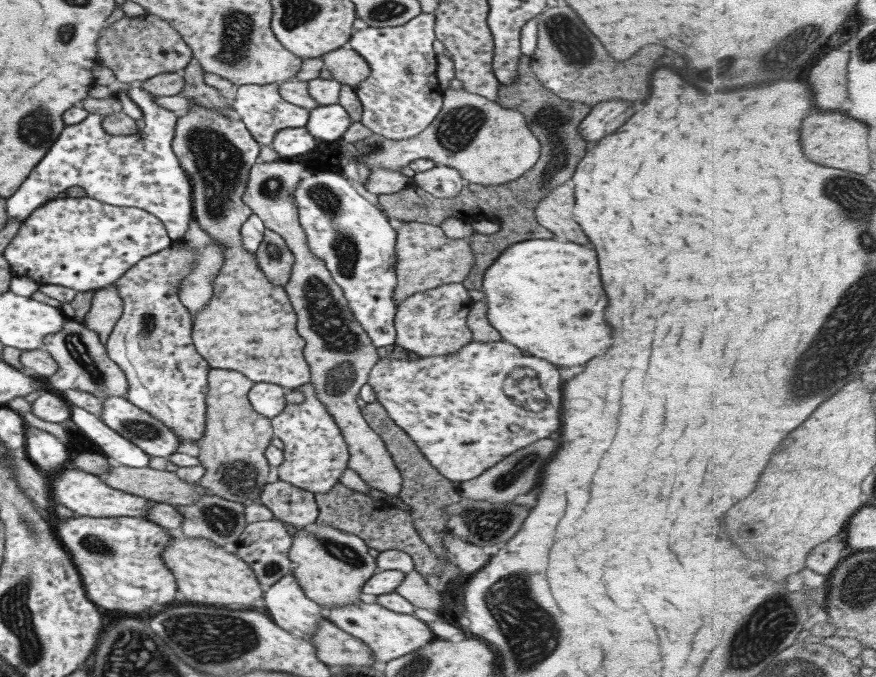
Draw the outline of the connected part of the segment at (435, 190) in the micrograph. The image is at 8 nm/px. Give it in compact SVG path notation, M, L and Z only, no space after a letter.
M435 165L426 172L416 173L412 180L418 188L436 198L454 198L467 183L458 170L442 165Z

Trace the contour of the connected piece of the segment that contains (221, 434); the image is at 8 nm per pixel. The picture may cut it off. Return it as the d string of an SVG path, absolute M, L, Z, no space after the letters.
M211 368L208 371L208 388L206 391L206 424L204 434L199 438L197 445L200 448L199 460L205 466L205 473L200 479L200 486L207 488L208 494L221 496L226 500L242 504L252 504L261 498L264 485L274 472L269 466L265 450L271 445L274 437L271 419L258 414L258 411L249 401L249 392L255 382L252 382L245 374L238 370L226 370L226 368Z

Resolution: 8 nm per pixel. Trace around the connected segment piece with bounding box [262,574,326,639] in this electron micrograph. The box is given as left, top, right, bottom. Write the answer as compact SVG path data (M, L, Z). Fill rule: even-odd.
M286 574L284 579L270 587L270 590L263 594L262 603L266 605L266 610L274 623L300 638L307 639L313 636L319 628L320 621L326 619L326 611L323 611L318 603L307 598L294 574Z

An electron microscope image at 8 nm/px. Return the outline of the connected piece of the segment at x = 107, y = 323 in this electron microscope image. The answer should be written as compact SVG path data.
M115 286L98 289L93 296L91 307L87 313L86 326L98 333L102 344L106 345L110 333L123 313L123 300Z

